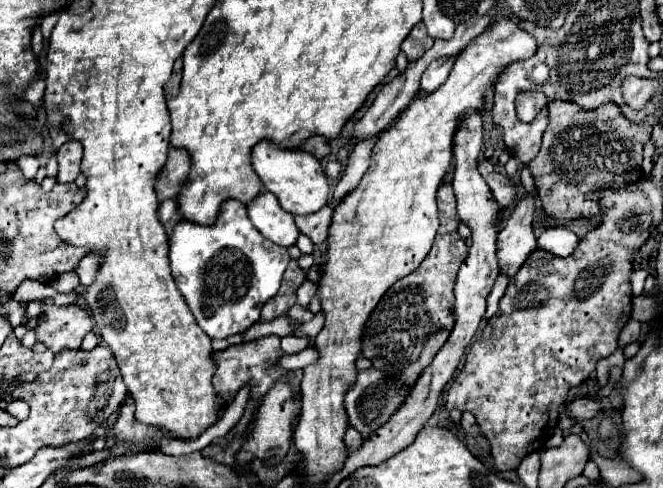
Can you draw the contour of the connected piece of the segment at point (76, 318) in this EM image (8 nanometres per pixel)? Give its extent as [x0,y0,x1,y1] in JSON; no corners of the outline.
[35,306,95,352]

